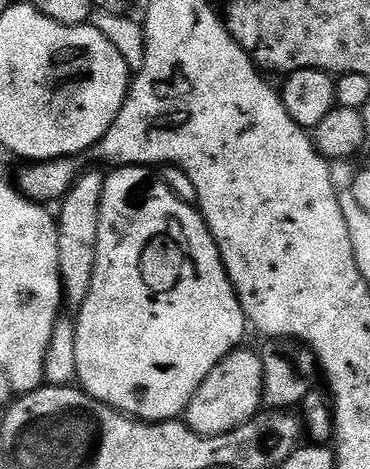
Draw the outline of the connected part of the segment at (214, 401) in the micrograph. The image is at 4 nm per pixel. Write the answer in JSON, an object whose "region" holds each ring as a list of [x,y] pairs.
{"region":[[[256,351],[232,352],[207,378],[203,378],[203,386],[195,390],[195,398],[186,406],[183,413],[183,423],[195,434],[200,436],[218,436],[224,432],[235,430],[253,419],[262,411],[263,401],[263,362]]]}

